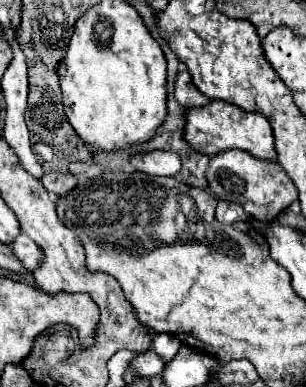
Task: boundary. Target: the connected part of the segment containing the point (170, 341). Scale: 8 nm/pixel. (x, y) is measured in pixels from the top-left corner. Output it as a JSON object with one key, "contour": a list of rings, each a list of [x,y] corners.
{"contour":[[[156,333],[154,335],[154,345],[152,345],[152,349],[164,359],[164,363],[166,361],[170,361],[174,355],[176,355],[176,351],[180,349],[180,341],[176,339],[176,337],[172,337],[170,333]]]}

